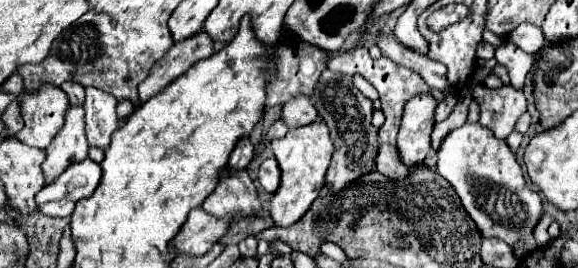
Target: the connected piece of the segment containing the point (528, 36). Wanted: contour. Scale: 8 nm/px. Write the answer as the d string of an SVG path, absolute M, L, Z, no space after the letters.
M521 23L511 35L509 41L515 43L517 47L521 47L527 53L537 53L539 49L543 49L545 39L539 27L533 27L531 23Z

